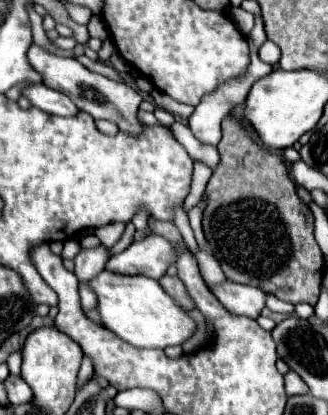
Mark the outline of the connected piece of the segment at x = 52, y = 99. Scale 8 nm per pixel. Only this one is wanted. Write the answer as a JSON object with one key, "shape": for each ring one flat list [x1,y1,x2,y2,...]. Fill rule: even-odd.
{"shape":[[30,84,22,90,22,96,30,100,32,106,36,106,38,110,44,110,48,114,56,114,56,116,72,116,78,112,78,108,74,106,74,102,68,100,68,96,64,96,62,92,50,90,44,84]]}

